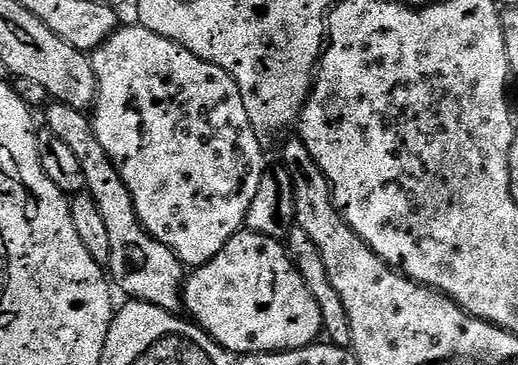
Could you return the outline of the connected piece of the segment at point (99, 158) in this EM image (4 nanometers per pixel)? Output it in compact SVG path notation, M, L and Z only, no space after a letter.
M49 103L44 112L47 131L59 138L78 158L82 166L84 187L87 195L94 198L99 213L102 214L102 226L106 226L106 238L110 242L110 254L106 261L106 272L111 283L125 292L125 297L141 300L147 304L157 304L167 312L176 314L182 308L182 285L186 280L185 265L162 242L158 242L140 225L140 220L133 210L132 199L126 190L120 169L102 150L98 138L92 130L89 117L81 109L61 104Z

